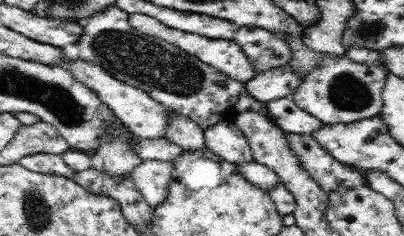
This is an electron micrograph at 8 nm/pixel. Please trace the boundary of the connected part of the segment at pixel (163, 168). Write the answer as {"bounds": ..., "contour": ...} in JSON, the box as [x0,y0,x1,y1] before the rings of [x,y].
{"bounds":[132,159,172,208],"contour":[[[142,159],[132,170],[132,180],[141,195],[154,208],[165,199],[171,179],[172,163],[169,160]]]}

